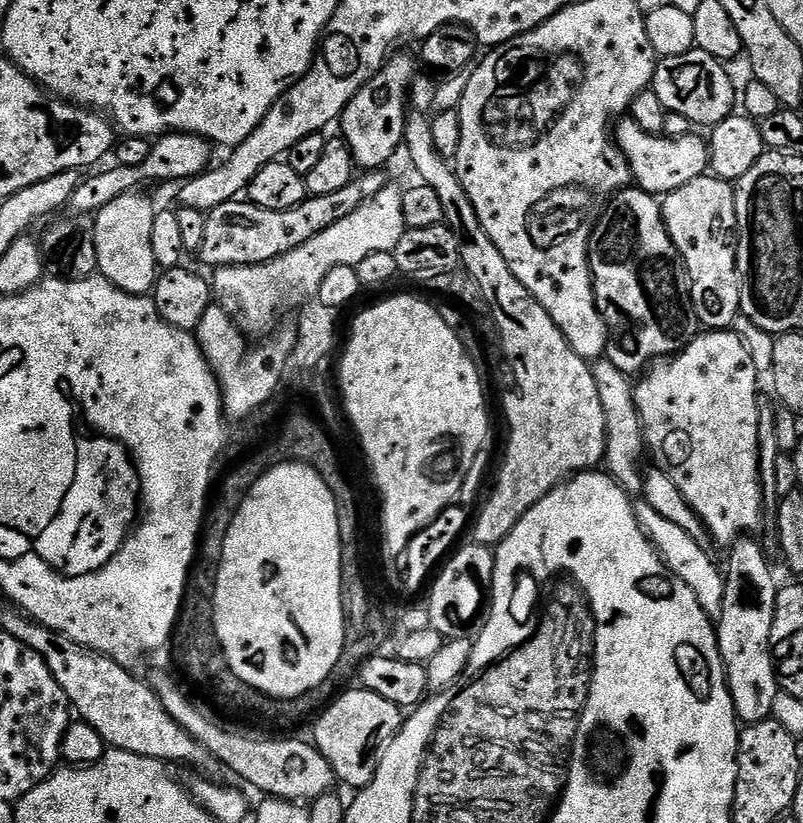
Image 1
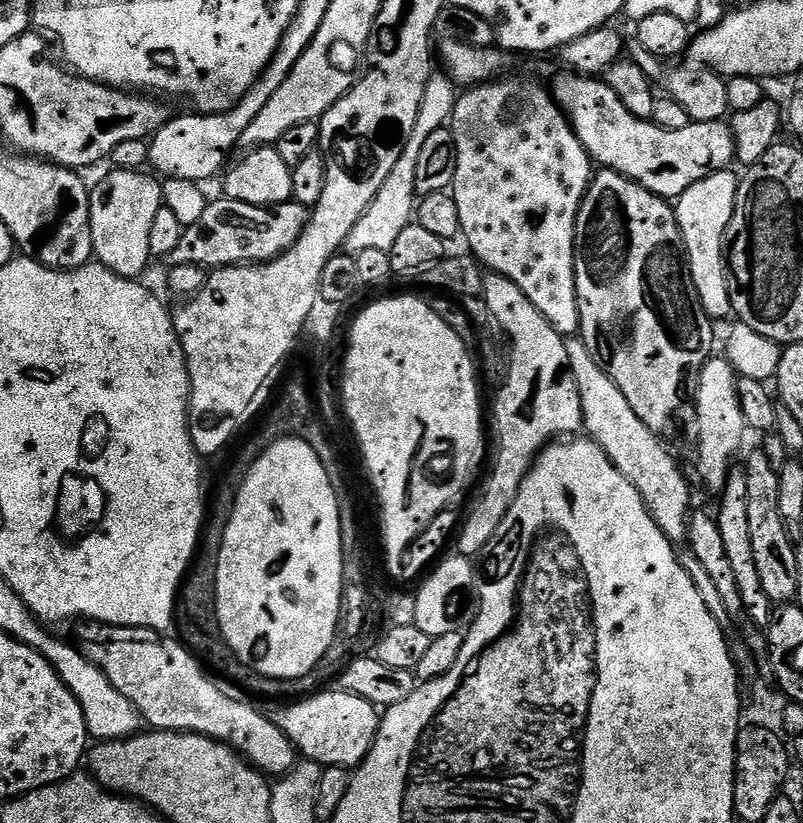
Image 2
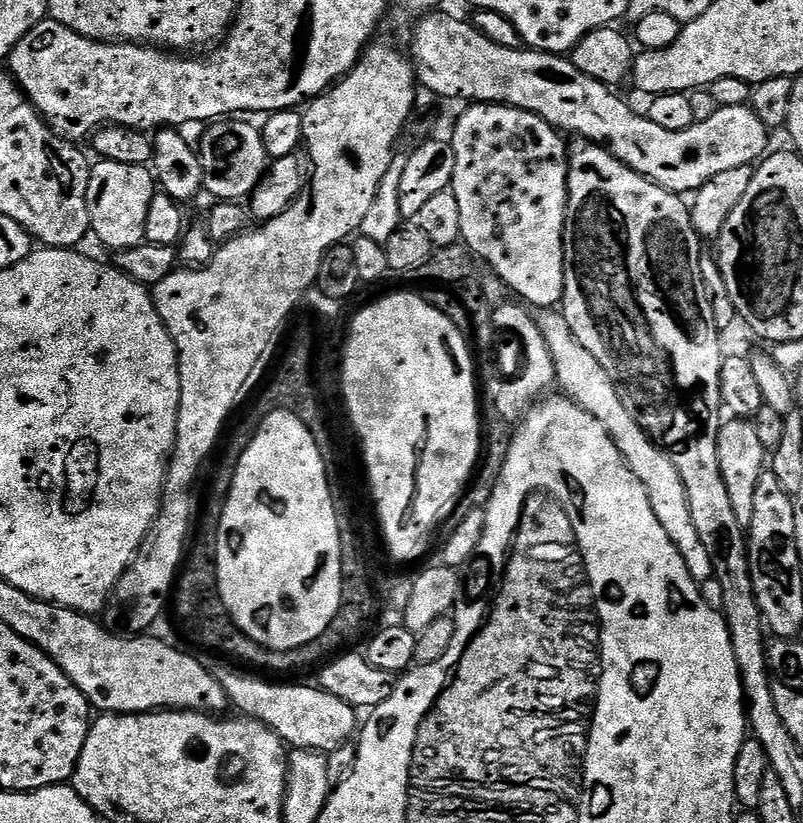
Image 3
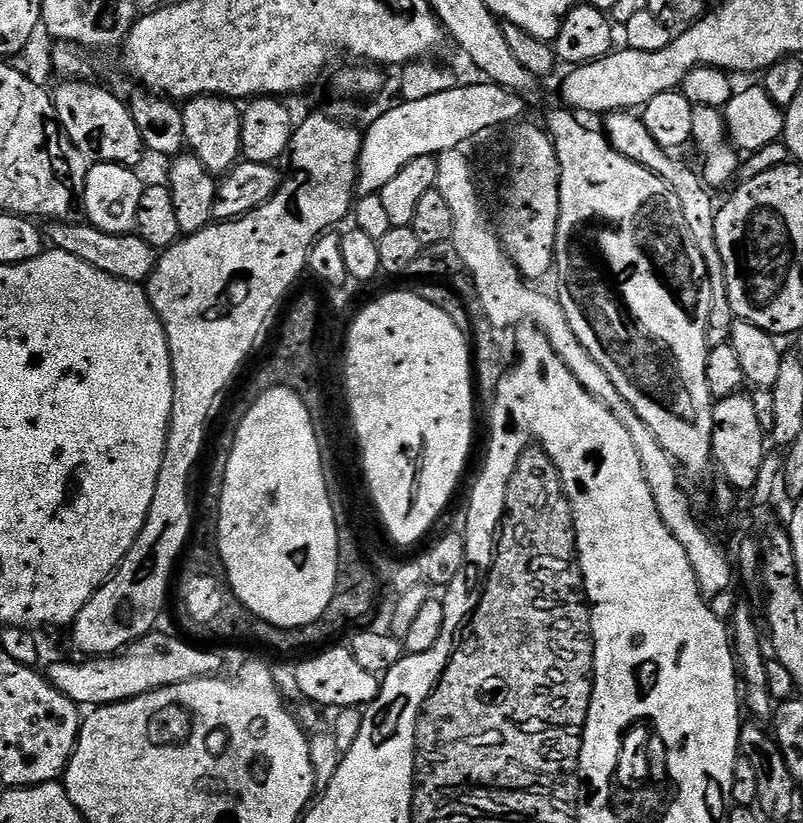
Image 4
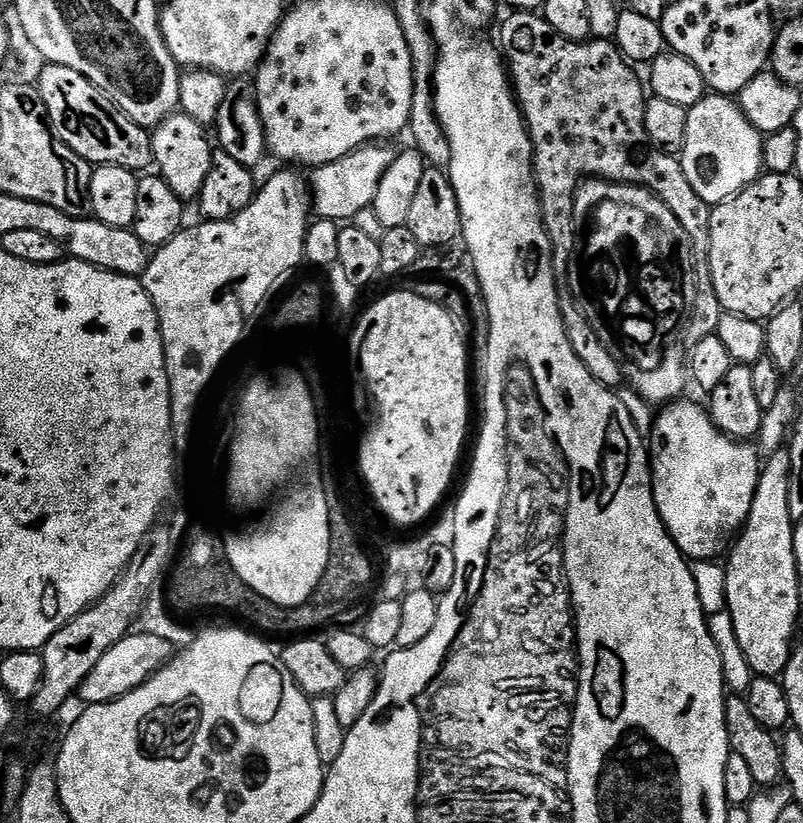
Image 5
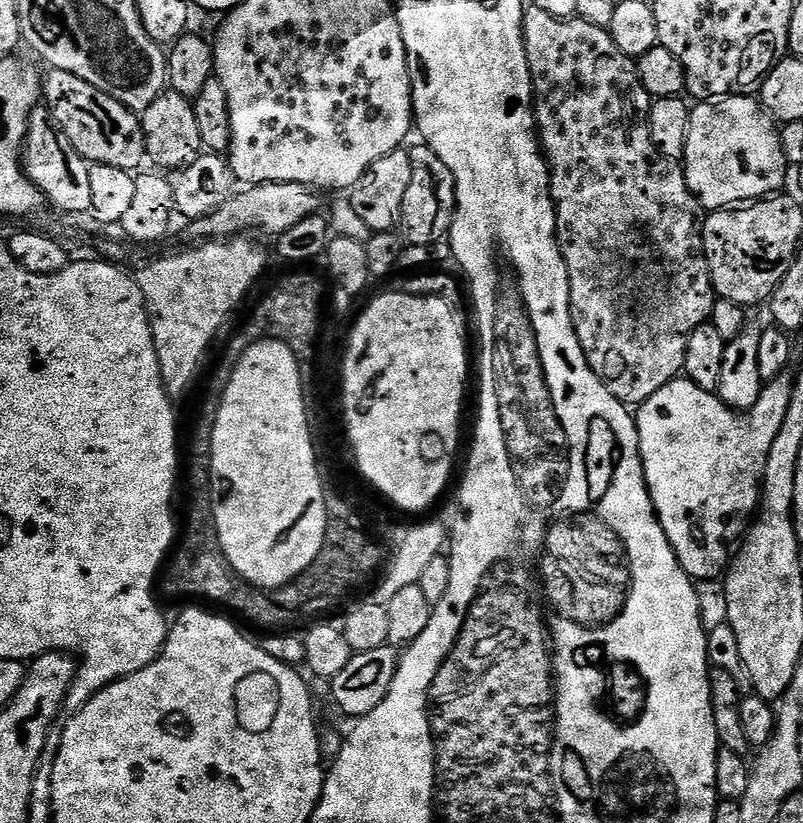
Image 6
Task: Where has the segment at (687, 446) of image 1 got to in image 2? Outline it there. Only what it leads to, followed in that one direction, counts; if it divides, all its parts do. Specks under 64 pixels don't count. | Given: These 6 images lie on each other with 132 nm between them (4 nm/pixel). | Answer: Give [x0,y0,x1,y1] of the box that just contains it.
[696,358,746,494]

